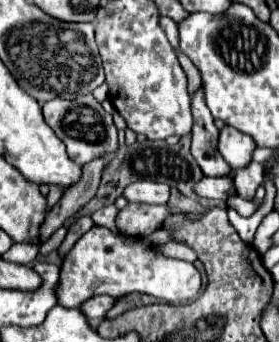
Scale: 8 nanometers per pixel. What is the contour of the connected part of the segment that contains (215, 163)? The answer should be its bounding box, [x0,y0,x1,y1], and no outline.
[191,89,231,177]

